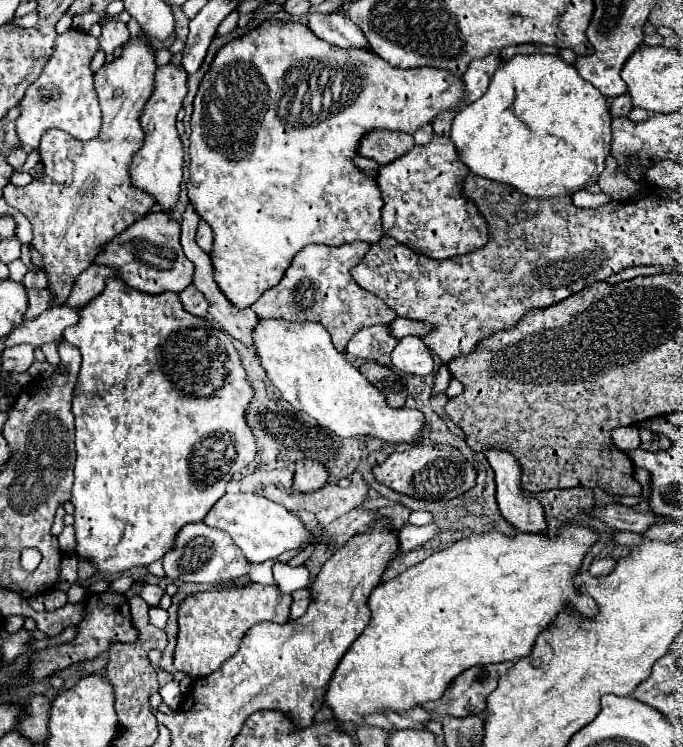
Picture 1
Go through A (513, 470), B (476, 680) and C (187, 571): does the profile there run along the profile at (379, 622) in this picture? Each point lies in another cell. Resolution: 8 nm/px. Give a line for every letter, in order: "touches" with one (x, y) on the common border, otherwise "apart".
A: touches (531, 532)
B: touches (456, 676)
C: apart

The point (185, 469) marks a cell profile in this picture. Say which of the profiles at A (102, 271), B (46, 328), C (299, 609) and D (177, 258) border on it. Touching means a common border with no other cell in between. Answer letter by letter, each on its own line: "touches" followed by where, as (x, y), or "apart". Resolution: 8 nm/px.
A: touches (101, 291)
B: touches (74, 324)
C: apart
D: touches (146, 292)

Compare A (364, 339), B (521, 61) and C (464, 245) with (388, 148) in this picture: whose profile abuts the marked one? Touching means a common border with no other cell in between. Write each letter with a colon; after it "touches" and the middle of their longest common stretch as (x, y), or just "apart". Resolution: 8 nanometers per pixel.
A: apart
B: apart
C: touches (399, 158)

